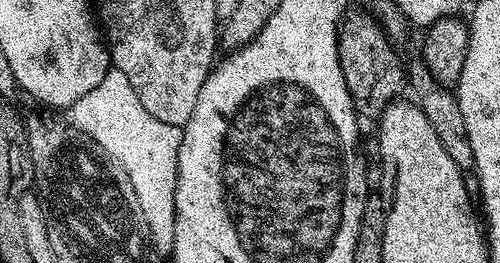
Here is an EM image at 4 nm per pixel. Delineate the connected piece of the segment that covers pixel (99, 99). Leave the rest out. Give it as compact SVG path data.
M110 69L107 76L87 96L79 96L75 104L68 107L67 118L76 130L81 130L89 138L95 139L97 145L109 155L112 161L122 166L131 180L131 188L135 188L135 196L139 200L139 208L143 208L143 220L147 224L149 234L155 239L158 247L172 247L175 236L175 184L177 183L177 161L179 160L179 144L182 127L163 124L163 120L155 120L147 108L143 108L143 100L131 88L127 76L123 72Z

